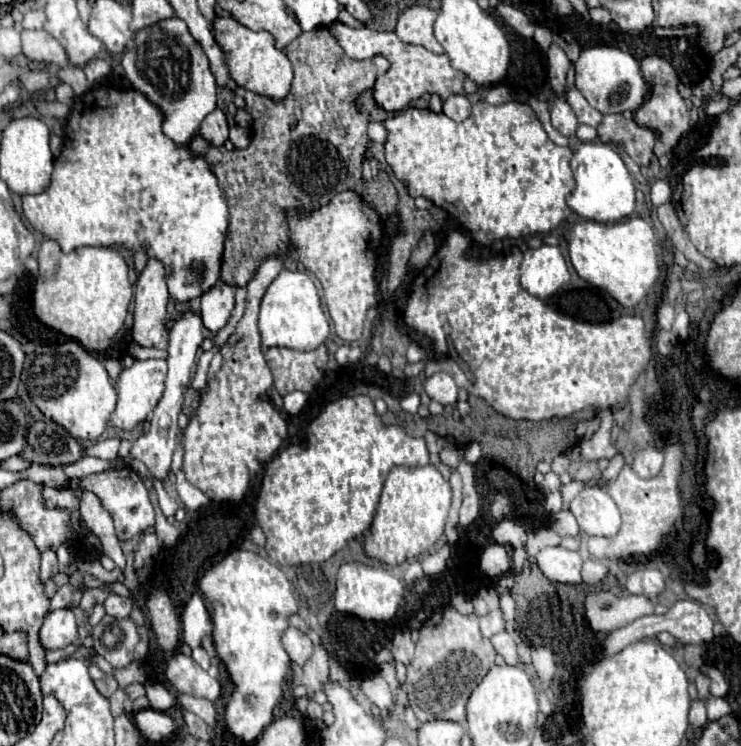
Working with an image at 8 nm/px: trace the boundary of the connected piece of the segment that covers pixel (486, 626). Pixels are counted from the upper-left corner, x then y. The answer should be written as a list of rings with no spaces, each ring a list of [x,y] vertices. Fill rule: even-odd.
[[[494,610],[494,612],[490,612],[490,614],[480,618],[480,632],[482,632],[482,636],[490,638],[490,636],[502,632],[502,630],[504,630],[504,620],[502,620],[502,612],[500,610]]]

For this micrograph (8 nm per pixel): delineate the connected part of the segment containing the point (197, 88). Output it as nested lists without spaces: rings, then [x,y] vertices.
[[[168,18],[168,20],[160,20],[140,32],[136,32],[134,46],[122,56],[122,68],[124,68],[124,74],[130,80],[132,88],[142,92],[162,112],[164,134],[174,144],[188,146],[194,140],[194,136],[200,132],[202,120],[216,108],[216,82],[210,72],[208,58],[206,58],[202,46],[188,32],[188,26],[180,18]]]

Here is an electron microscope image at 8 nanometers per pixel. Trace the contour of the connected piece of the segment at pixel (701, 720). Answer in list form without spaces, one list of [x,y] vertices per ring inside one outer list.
[[[692,700],[692,704],[690,704],[690,724],[694,728],[698,728],[698,730],[708,724],[706,708],[704,708],[704,702],[702,700]]]

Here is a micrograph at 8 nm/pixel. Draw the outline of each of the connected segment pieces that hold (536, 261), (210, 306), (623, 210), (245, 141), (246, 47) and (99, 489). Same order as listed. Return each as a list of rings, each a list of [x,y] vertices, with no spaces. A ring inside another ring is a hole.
[[[556,246],[526,250],[520,266],[520,284],[538,298],[548,298],[570,280],[564,256]]]
[[[218,280],[214,288],[202,294],[202,322],[204,326],[216,334],[230,318],[234,308],[234,286]]]
[[[584,142],[574,152],[570,160],[570,168],[574,172],[576,188],[566,198],[572,212],[586,220],[594,222],[616,222],[634,212],[634,186],[628,168],[624,166],[620,154],[610,144],[602,142]]]
[[[232,126],[230,128],[230,142],[236,146],[236,148],[248,148],[250,144],[250,132],[246,128],[240,128],[240,126]]]
[[[218,16],[214,18],[214,36],[216,42],[222,46],[230,76],[234,82],[246,90],[252,90],[256,94],[262,94],[272,100],[282,100],[290,92],[292,82],[292,64],[288,56],[274,46],[274,38],[270,32],[254,32],[242,24],[238,24],[234,18]]]
[[[112,468],[112,470],[84,476],[84,478],[80,478],[80,486],[72,488],[72,490],[78,496],[78,500],[82,500],[84,490],[94,492],[98,496],[98,500],[102,502],[102,506],[110,512],[110,516],[114,520],[114,532],[120,542],[132,540],[136,534],[142,534],[154,526],[154,508],[150,504],[148,490],[146,490],[142,478],[132,468],[120,468],[120,470]],[[110,474],[114,474],[114,476],[110,476]]]

